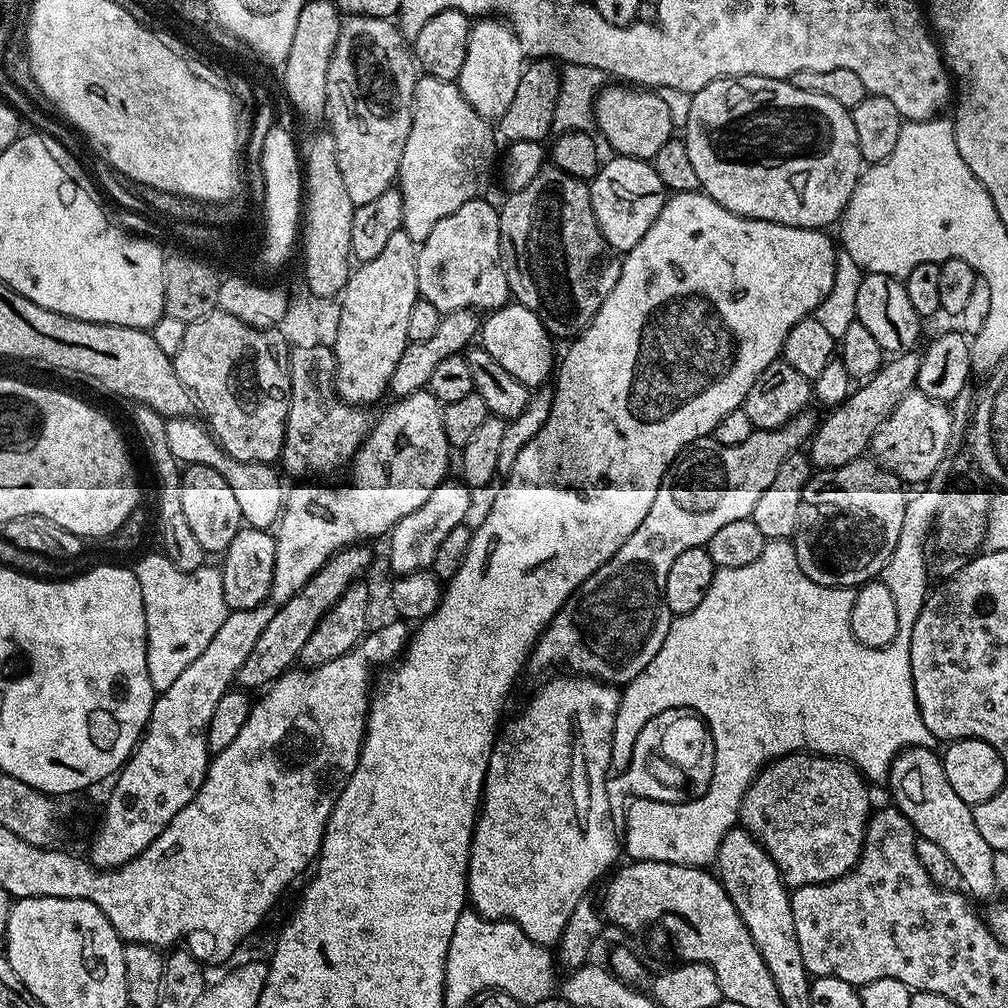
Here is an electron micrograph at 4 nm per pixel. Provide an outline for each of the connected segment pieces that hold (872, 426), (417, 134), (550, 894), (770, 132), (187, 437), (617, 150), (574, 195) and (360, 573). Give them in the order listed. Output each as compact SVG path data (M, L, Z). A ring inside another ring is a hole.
M916 350L893 355L871 378L853 387L852 393L840 403L840 407L831 409L828 417L815 425L806 448L813 469L846 466L846 462L861 459L871 449L874 434L878 434L882 422L886 422L890 414L894 414L898 402L902 402L902 398L916 388L920 357L921 353Z
M421 75L416 82L412 99L412 125L406 138L406 150L402 150L398 191L402 198L402 230L413 242L425 240L446 214L454 214L458 206L477 199L492 172L492 159L496 156L497 133L493 125L480 116L453 81L439 80Z
M563 675L546 681L529 698L528 705L508 725L505 723L499 729L488 759L484 795L476 817L476 829L472 831L472 845L468 848L468 900L471 907L488 920L513 920L529 938L545 946L555 946L562 938L562 930L566 930L566 918L570 918L570 914L574 914L574 906L578 906L578 902L585 899L587 892L584 891L617 863L616 848L618 852L618 832L616 836L612 829L612 820L608 817L608 768L613 767L612 739L615 716L620 709L621 689L605 684L603 680L594 680L590 676Z
M731 76L725 80L715 80L706 85L702 90L691 93L692 101L690 102L690 118L688 125L682 129L682 139L686 146L687 152L690 153L690 163L694 166L694 170L698 173L698 182L705 196L710 197L714 202L718 202L726 210L730 210L739 216L748 216L752 220L769 220L775 224L785 224L786 226L794 226L795 228L814 228L817 230L827 229L827 224L835 225L840 217L844 214L844 207L850 202L850 194L854 190L854 186L860 180L862 171L862 161L860 151L858 150L858 134L854 134L854 122L852 121L852 113L849 109L838 106L838 102L834 102L834 98L826 98L822 94L810 94L810 90L798 90L798 86L794 86L788 80L775 80L774 78L762 78L761 76Z
M169 417L166 421L166 444L171 454L180 464L201 464L211 468L227 470L230 490L234 490L234 498L238 501L238 510L242 510L244 524L249 528L271 529L279 521L280 513L284 510L285 485L280 485L281 473L275 472L272 464L255 464L254 462L234 461L220 447L215 436L203 423L195 424L192 418ZM234 464L234 466L233 466ZM228 467L236 467L228 469Z
M620 82L609 83L596 93L592 115L595 127L600 127L605 142L613 148L611 151L617 156L651 161L652 156L658 154L658 149L666 146L666 142L674 136L670 110L656 90L625 86Z
M544 166L528 185L513 191L508 197L510 198L505 202L504 208L502 204L499 209L500 255L504 257L504 273L508 275L508 287L511 295L514 297L515 303L534 310L534 314L538 314L538 318L543 322L545 330L553 337L568 336L567 338L575 338L592 321L594 314L598 314L602 302L606 302L606 294L610 294L610 290L614 290L614 282L618 282L618 274L620 273L621 257L612 251L606 242L606 238L602 238L602 234L598 230L598 222L594 218L594 210L592 209L591 187L576 176L566 174L561 168Z
M353 546L335 552L322 566L322 570L318 570L318 574L314 574L314 578L310 578L310 582L306 582L306 586L302 586L302 590L294 594L294 598L290 598L290 602L283 604L274 614L274 618L270 618L266 630L259 635L257 645L236 675L236 684L245 691L256 692L289 671L299 659L302 646L306 644L310 634L314 634L314 626L318 626L330 606L338 602L340 595L367 573L373 555L373 549L368 546Z

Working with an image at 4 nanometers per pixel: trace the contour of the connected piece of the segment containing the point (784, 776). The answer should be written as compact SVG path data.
M819 754L780 756L756 773L740 804L738 820L770 854L789 889L795 890L807 884L825 884L846 875L858 862L864 848L868 817L874 808L868 797L868 788L869 781L847 759Z

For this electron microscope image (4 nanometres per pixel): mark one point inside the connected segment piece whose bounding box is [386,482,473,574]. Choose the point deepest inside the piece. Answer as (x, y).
(413, 541)

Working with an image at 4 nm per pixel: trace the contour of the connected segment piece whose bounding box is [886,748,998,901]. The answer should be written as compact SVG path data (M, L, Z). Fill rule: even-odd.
M905 748L896 755L890 766L886 788L892 791L891 803L899 812L906 814L909 822L916 827L917 837L935 842L948 855L950 862L954 862L960 875L960 883L966 889L967 895L977 901L988 899L991 901L993 899L991 896L998 891L994 874L993 850L986 842L986 838L982 838L972 817L972 808L966 802L962 802L962 798L958 798L958 794L954 794L954 786L950 786L950 778L946 778L943 759L931 748Z

